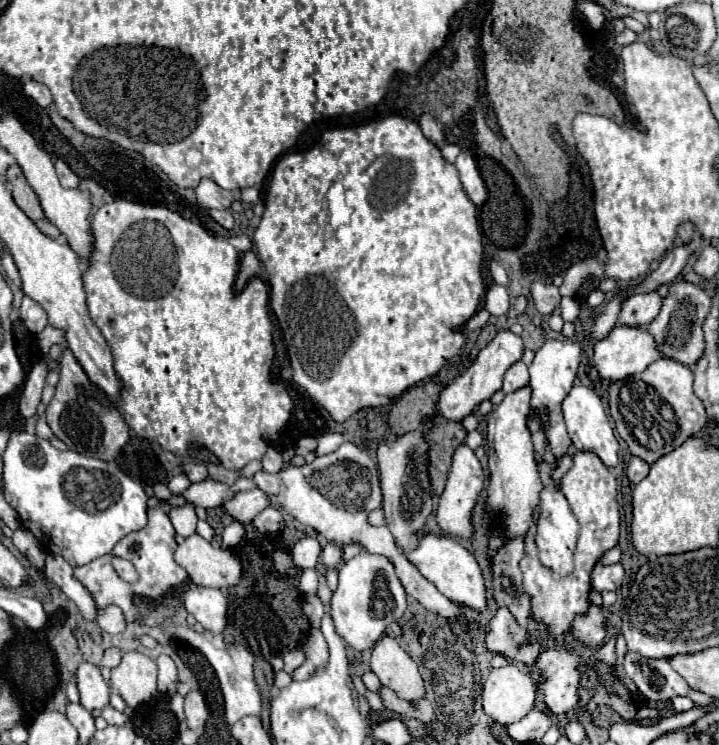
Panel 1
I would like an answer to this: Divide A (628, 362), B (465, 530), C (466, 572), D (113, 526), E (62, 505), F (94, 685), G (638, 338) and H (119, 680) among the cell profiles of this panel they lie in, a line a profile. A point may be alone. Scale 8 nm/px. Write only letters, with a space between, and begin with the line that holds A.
A G
B
C
D E
F
H

